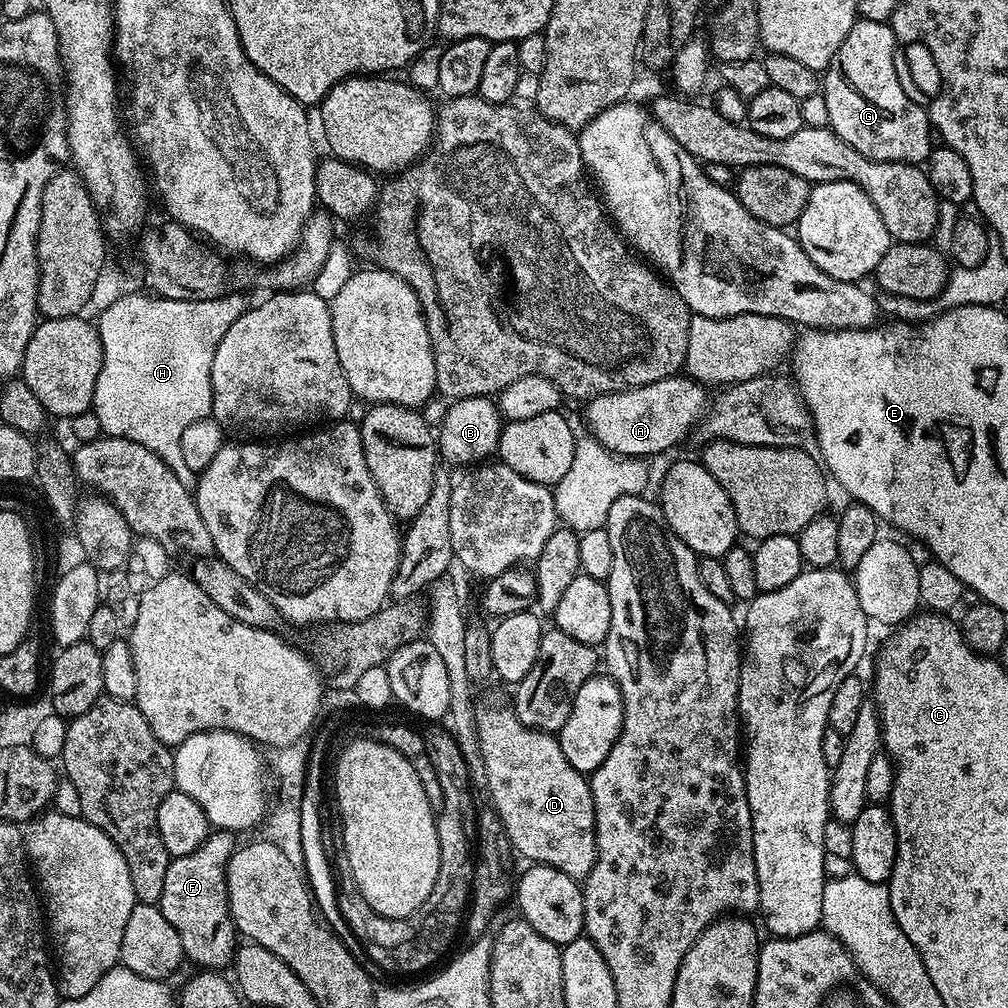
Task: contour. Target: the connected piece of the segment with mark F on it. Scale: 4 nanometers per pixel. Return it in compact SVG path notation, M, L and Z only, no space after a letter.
M212 830L209 831L206 842L202 842L202 846L194 850L194 854L178 856L168 861L166 882L162 886L162 898L158 907L166 916L166 921L181 936L187 963L197 964L195 967L200 970L227 969L237 952L238 933L232 925L226 886L226 870L237 847L238 840L233 833Z

